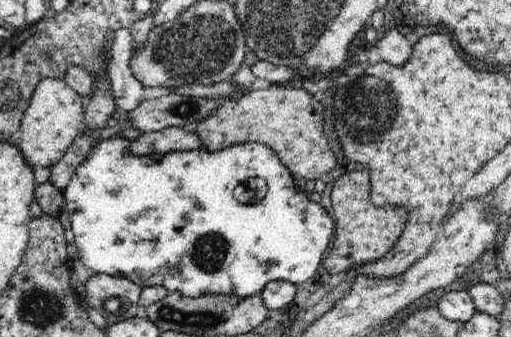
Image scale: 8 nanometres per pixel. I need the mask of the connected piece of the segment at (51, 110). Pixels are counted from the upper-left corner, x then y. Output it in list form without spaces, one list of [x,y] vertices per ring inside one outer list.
[[[41,79],[34,88],[31,100],[20,120],[21,134],[17,145],[26,162],[32,167],[43,168],[57,164],[79,134],[79,128],[84,127],[84,105],[83,97],[68,86],[65,80]]]

